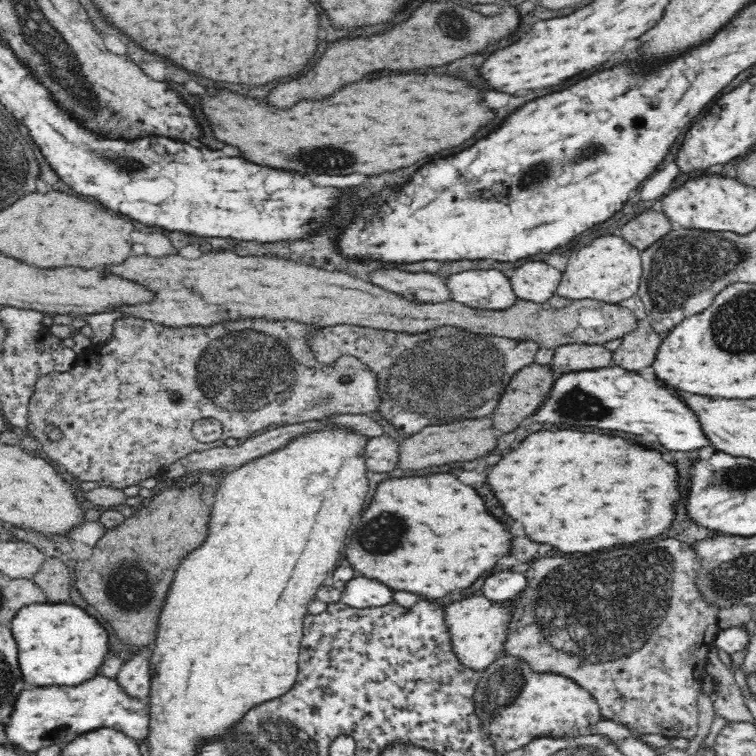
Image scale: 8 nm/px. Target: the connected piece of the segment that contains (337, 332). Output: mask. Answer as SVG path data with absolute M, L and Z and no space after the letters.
M337 325L322 327L314 352L318 360L332 362L338 354L357 356L380 377L384 402L377 410L404 436L416 434L428 424L492 415L507 384L518 370L535 362L536 342L460 332L450 326L410 335L381 334L378 329Z

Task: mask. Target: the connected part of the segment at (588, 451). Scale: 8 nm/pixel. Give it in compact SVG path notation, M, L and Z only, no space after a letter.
M578 430L532 432L522 440L520 448L504 454L486 476L486 484L494 498L498 498L502 512L520 524L532 542L548 544L560 552L590 552L664 532L672 522L672 508L678 500L674 480L674 468L660 460L658 452L646 450L640 444L632 444L618 436Z

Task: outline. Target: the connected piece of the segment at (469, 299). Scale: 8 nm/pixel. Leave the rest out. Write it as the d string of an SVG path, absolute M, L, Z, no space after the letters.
M466 270L450 280L453 300L474 309L508 310L519 299L500 270Z

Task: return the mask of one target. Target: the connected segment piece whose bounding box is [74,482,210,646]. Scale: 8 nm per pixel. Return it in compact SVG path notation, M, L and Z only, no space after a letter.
M200 482L195 485L186 486L184 489L178 488L178 486L168 486L164 490L156 493L152 498L145 501L138 507L138 510L132 514L130 517L125 518L122 524L114 526L111 529L106 530L103 536L94 544L94 550L92 550L92 556L86 560L76 564L76 574L74 574L74 580L76 580L75 586L77 590L82 592L82 596L86 598L86 606L90 606L90 610L94 610L94 614L98 614L98 618L102 618L102 622L106 622L106 626L110 626L110 630L114 630L114 634L118 634L118 638L126 638L126 642L132 642L132 644L138 644L142 646L144 642L154 644L159 629L161 612L163 611L163 606L167 602L167 596L169 595L170 586L172 586L174 580L174 572L178 570L182 558L198 548L204 538L208 536L208 520L210 520L210 506L206 506L204 500L202 500L202 490L204 490L204 485Z

